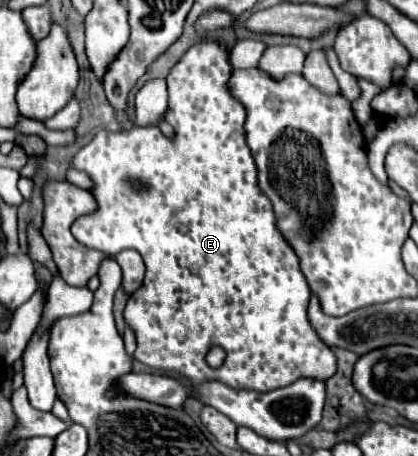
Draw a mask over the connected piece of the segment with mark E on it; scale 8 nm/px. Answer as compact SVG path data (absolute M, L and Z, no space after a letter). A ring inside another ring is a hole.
M196 43L194 47L188 49L188 53L174 65L170 75L166 77L168 81L168 109L164 113L164 119L176 129L176 139L166 139L156 125L148 127L138 127L134 125L128 131L100 131L86 147L82 147L74 159L72 167L78 171L84 171L90 175L94 187L90 189L92 197L96 199L96 209L88 215L82 215L74 221L72 225L72 235L86 247L104 251L104 253L114 253L114 251L124 251L124 249L134 249L142 255L144 265L146 265L146 277L144 285L130 295L126 307L124 307L124 321L126 325L134 331L136 335L136 351L134 359L158 369L158 371L172 371L182 377L186 377L194 387L200 387L206 381L220 381L224 385L230 385L232 389L246 389L246 391L274 391L286 385L292 385L300 377L310 377L313 379L328 380L336 372L336 357L330 351L330 347L322 345L320 337L314 333L312 325L308 323L306 309L308 309L308 299L310 291L306 285L306 279L298 267L298 257L290 249L290 245L282 239L280 231L276 229L274 223L274 213L272 213L272 203L266 199L266 195L258 189L256 183L256 165L250 155L250 149L246 145L244 137L244 107L228 93L226 81L232 73L232 67L228 63L228 51L220 43ZM210 347L222 347L226 351L226 359L222 367L212 369L206 363L206 353Z

